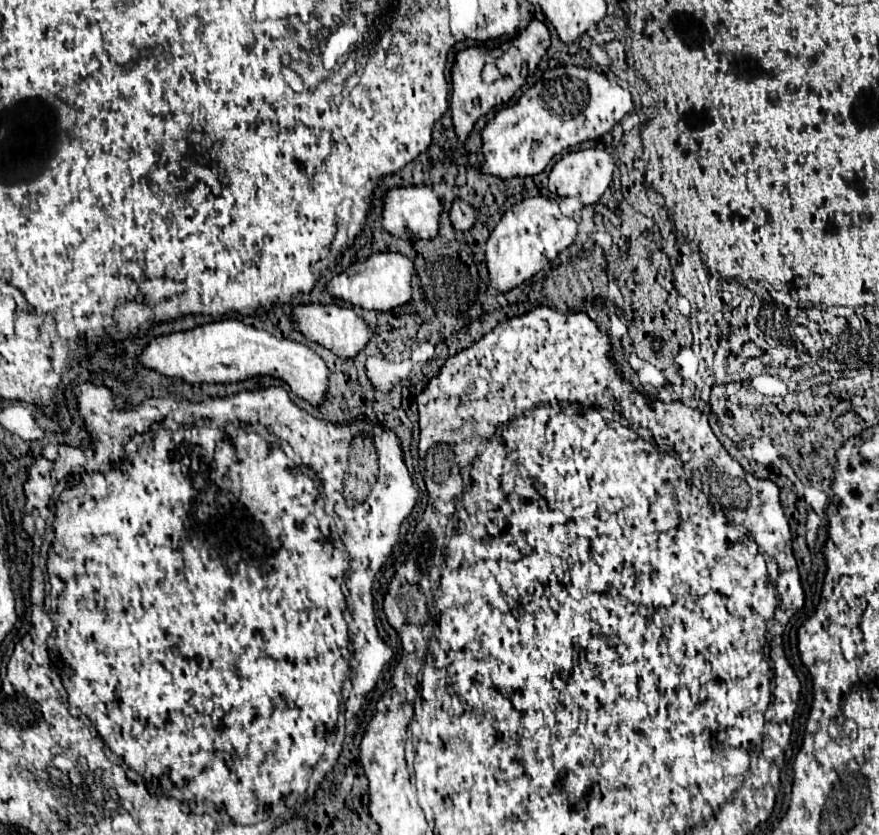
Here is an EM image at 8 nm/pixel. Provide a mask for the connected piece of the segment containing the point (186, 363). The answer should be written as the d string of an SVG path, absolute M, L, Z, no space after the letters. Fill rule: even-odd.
M237 319L203 325L187 333L157 337L147 345L139 361L145 367L151 367L153 371L159 371L163 375L183 377L191 385L211 381L227 385L269 375L273 379L285 381L297 397L305 399L313 407L319 407L323 399L327 399L331 377L327 363L311 347L289 339L277 339L263 329L249 327Z

